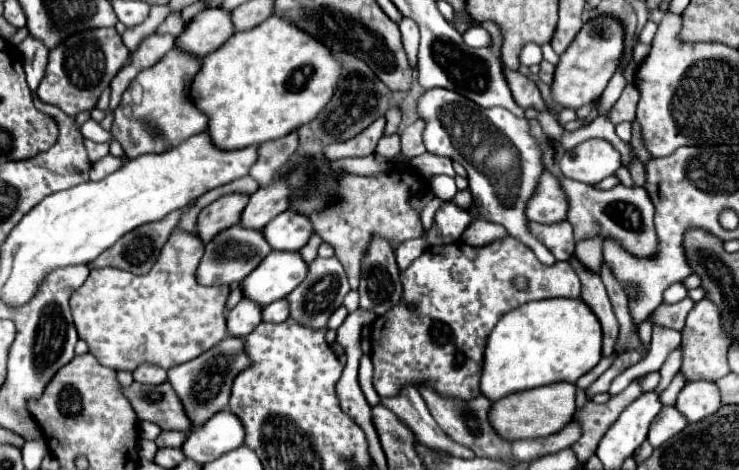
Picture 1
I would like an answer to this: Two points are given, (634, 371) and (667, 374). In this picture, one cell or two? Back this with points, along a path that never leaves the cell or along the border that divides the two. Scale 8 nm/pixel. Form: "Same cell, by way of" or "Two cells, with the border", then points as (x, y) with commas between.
Two cells, with the border (659, 371), (666, 358), (670, 355), (670, 352), (675, 350), (680, 344)

